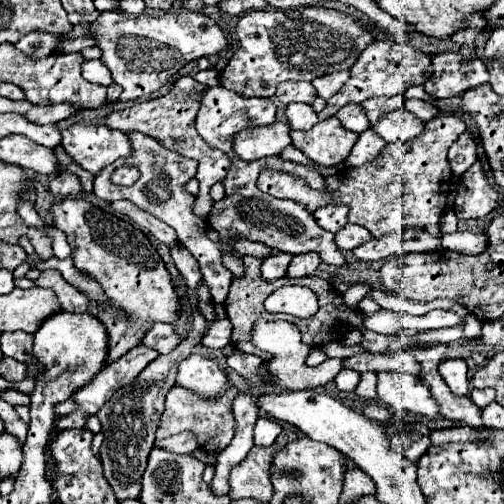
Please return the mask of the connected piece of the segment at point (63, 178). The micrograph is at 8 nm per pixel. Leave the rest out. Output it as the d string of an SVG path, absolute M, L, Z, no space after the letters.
M60 173L56 175L50 183L50 193L54 195L62 195L62 197L68 197L68 195L76 195L82 191L80 187L80 179L76 175L70 175L70 173Z

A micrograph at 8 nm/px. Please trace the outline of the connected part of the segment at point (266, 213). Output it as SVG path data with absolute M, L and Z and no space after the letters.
M230 153L230 161L232 161L230 171L222 181L226 187L226 197L222 201L214 203L210 217L208 217L210 227L220 231L222 239L228 239L230 235L246 237L252 241L266 243L274 251L282 251L282 253L290 253L290 255L314 251L320 255L320 259L324 263L338 265L338 267L344 265L344 255L338 251L338 247L334 243L334 235L330 231L318 227L312 213L308 213L302 205L298 205L294 201L284 201L284 199L276 199L268 193L262 193L256 185L260 171L264 167L272 167L276 171L286 171L286 173L292 173L296 177L302 177L316 191L326 191L324 177L320 177L320 173L316 173L308 167L290 163L290 161L282 161L280 157L264 157L258 161L244 161L244 159L236 157L234 153Z

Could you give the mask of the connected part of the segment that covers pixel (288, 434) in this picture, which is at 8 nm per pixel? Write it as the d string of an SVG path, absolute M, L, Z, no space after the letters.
M284 431L278 435L274 445L270 447L254 445L250 453L246 455L246 459L230 475L230 483L232 483L230 499L232 501L256 499L260 503L268 503L272 497L272 485L270 485L270 475L268 475L272 455L294 439L298 439L294 431Z

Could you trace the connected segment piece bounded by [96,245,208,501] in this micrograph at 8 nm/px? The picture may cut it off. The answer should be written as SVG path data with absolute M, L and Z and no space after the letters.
M174 245L170 249L172 259L178 267L178 271L182 273L182 277L186 279L186 287L188 287L188 301L190 301L190 309L192 309L192 329L188 331L186 337L182 337L182 341L174 347L174 351L160 355L158 359L154 359L134 381L134 385L126 385L122 389L118 389L104 405L102 409L96 413L96 417L102 423L102 431L104 431L104 443L100 447L100 461L104 465L104 477L106 481L112 485L114 495L118 501L126 501L126 499L138 499L140 491L142 491L142 473L146 469L146 461L148 461L148 453L154 447L154 431L158 429L158 421L160 421L160 411L164 409L164 397L168 393L168 389L172 385L176 385L176 369L178 363L182 359L186 359L192 349L196 345L200 345L204 329L208 325L206 317L200 313L198 309L198 285L202 281L198 263L194 261L194 257L190 255L190 251L186 251L180 245Z

